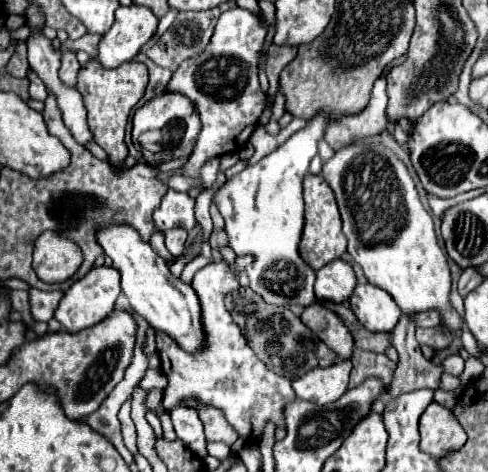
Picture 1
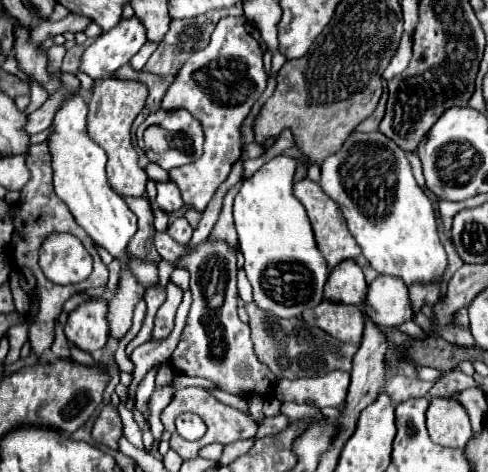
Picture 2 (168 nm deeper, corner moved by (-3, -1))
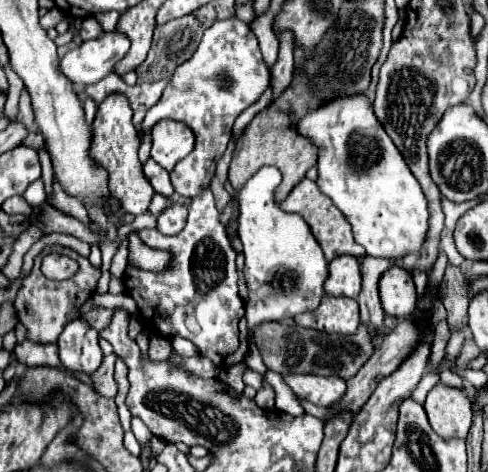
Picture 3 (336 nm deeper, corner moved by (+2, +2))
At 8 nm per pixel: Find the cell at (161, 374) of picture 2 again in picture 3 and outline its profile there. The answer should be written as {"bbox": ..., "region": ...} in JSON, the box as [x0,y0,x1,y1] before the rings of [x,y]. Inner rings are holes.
{"bbox":[148,335,172,361],"region":[[[154,335],[149,341],[148,355],[152,361],[164,361],[172,351],[171,343],[159,335]]]}

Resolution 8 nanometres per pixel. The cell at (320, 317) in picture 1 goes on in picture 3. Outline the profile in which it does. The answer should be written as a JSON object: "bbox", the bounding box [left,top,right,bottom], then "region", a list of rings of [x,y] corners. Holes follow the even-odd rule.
{"bbox":[298,296,358,334],"region":[[[324,296],[314,312],[298,314],[298,326],[314,328],[328,334],[354,334],[358,328],[358,304],[352,298]]]}

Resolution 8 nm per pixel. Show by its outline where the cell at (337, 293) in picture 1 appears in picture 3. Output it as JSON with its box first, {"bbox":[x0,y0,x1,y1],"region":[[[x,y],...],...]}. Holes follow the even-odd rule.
{"bbox":[324,256,360,298],"region":[[[338,256],[330,262],[330,276],[324,282],[328,296],[356,298],[360,292],[360,266],[352,256]]]}

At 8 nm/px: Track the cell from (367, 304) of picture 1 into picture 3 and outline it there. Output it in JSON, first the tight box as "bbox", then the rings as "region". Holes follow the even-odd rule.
{"bbox":[378,266,418,318],"region":[[[402,266],[388,268],[378,282],[378,290],[380,290],[382,308],[388,316],[406,318],[414,314],[418,298],[412,276]]]}

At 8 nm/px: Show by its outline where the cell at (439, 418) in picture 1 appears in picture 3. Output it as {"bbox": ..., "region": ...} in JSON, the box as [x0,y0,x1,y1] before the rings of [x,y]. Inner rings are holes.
{"bbox":[424,384,472,438],"region":[[[436,384],[424,402],[432,430],[442,438],[466,438],[472,424],[472,402],[462,390]]]}

